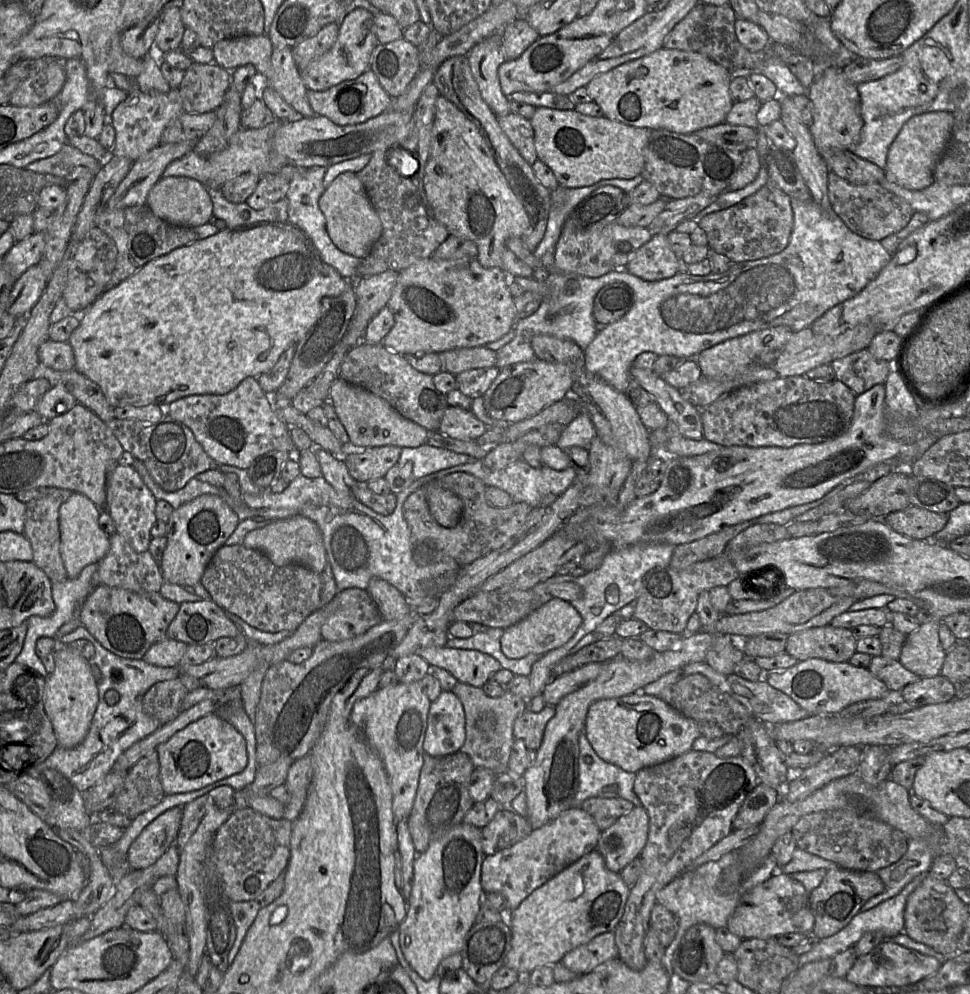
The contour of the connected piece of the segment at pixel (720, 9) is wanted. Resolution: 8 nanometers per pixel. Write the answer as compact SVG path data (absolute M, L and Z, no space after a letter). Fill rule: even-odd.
M698 3L667 35L662 47L702 54L729 71L752 66L757 54L744 47L735 33L738 16L730 5Z

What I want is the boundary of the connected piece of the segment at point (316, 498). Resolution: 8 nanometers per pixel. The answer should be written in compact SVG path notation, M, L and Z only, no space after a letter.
M441 470L415 479L407 489L395 494L396 508L392 514L386 516L376 513L354 496L337 492L323 476L307 478L300 474L281 493L273 493L271 489L265 489L259 495L242 494L242 500L252 509L294 509L299 515L315 522L322 533L338 591L347 588L366 590L372 578L380 578L397 588L414 612L415 607L425 597L436 597L436 578L455 575L461 566L454 560L444 560L426 566L416 564L412 557L410 529L403 516L403 505L405 500L419 488L448 474L451 473L443 474Z

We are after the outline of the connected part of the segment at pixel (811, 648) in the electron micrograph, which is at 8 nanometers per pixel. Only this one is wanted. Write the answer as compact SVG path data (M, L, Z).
M829 624L788 635L785 652L798 661L820 658L831 662L849 662L856 652L856 642L850 629Z

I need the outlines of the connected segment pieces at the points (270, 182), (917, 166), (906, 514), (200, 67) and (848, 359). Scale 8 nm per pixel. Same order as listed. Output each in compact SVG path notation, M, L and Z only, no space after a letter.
M278 173L261 176L256 189L246 203L255 210L262 210L287 196L289 181Z
M928 112L911 117L891 144L884 168L887 181L910 190L922 190L934 182L934 170L943 155L954 124L950 112Z
M916 506L891 512L883 518L893 531L916 540L931 540L948 521L948 514L936 513Z
M194 62L179 86L184 112L216 111L231 85L231 71L216 63Z
M862 349L830 363L835 379L859 395L874 385L883 384L890 371L890 362L877 359Z

